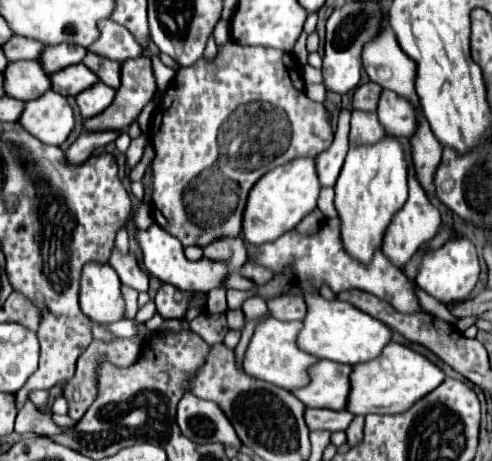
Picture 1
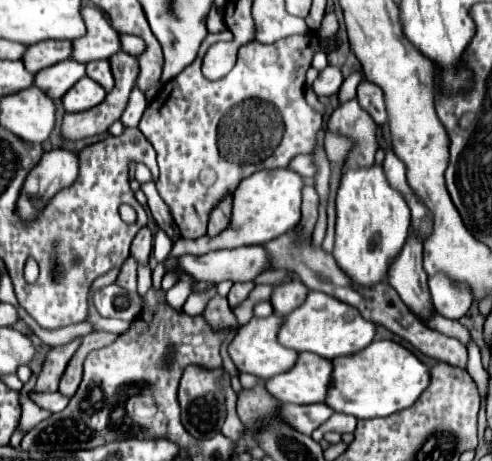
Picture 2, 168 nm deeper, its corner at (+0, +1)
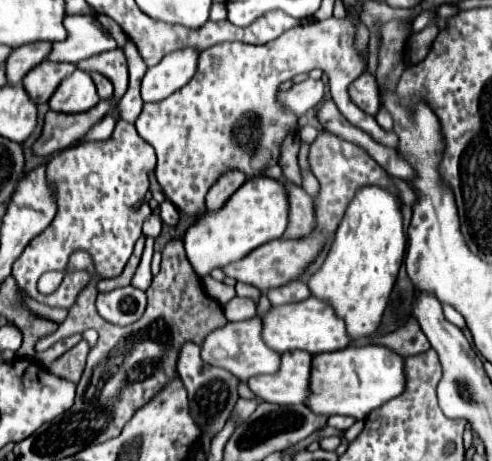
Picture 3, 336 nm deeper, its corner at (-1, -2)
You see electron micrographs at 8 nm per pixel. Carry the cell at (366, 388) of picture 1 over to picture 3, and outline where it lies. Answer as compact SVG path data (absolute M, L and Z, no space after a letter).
M361 345L347 347L347 351L335 351L335 355L315 355L315 367L311 369L311 399L307 407L321 415L345 415L353 419L367 419L367 415L387 401L399 397L407 387L405 359L385 345Z

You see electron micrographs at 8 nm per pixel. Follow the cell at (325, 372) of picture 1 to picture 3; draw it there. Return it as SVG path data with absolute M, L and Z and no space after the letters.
M287 351L281 355L281 369L275 375L257 375L249 379L251 391L267 403L299 405L311 395L311 361L307 351Z

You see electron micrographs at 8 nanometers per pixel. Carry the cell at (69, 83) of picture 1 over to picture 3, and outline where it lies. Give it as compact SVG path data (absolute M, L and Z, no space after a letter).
M47 61L35 67L35 71L29 71L23 79L23 85L31 99L35 99L35 103L47 103L61 85L61 81L69 77L73 71L77 71L77 67L71 63Z

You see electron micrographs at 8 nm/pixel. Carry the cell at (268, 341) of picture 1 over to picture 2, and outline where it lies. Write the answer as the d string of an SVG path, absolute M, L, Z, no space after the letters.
M272 314L268 318L256 318L254 316L248 324L238 326L234 340L228 344L228 354L240 372L248 372L248 374L254 374L262 380L268 380L268 378L282 374L294 366L298 352L278 344L280 324L282 324L282 318L278 314Z

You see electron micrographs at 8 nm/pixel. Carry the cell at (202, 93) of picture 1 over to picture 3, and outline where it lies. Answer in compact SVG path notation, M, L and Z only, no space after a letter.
M351 17L345 19L327 19L327 21L311 21L307 25L297 25L291 31L285 31L279 39L265 43L265 45L247 45L247 43L219 43L209 49L205 49L199 55L199 65L195 77L169 95L163 101L157 103L145 103L141 115L135 121L137 133L153 145L157 151L157 167L155 167L155 177L165 193L165 197L187 217L203 217L205 209L205 195L211 189L211 185L225 175L227 171L241 171L247 177L261 175L267 167L277 165L281 157L281 145L285 137L299 127L299 117L295 113L289 113L279 101L279 85L293 79L299 73L309 73L309 61L315 63L317 69L323 69L323 73L329 77L329 87L333 101L337 109L343 113L347 121L357 125L359 129L371 133L373 139L379 139L383 145L397 147L397 139L393 131L383 131L375 117L365 115L351 99L349 99L349 85L365 71L363 59L359 59L359 53L355 51L355 23Z

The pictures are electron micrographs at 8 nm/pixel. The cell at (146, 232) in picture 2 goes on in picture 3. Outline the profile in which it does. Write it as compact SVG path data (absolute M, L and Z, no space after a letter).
M153 213L153 215L143 223L143 235L145 235L145 237L153 237L153 239L155 239L155 237L161 233L161 225L163 225L163 223L161 223L159 215L157 215L157 213Z

